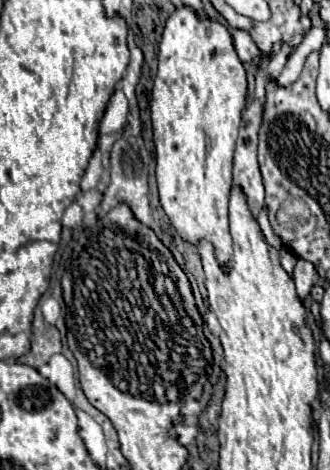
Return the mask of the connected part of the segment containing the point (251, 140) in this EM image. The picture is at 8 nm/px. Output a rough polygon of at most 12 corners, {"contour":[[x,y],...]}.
{"contour":[[289,47],[259,69],[255,93],[239,127],[233,185],[263,207],[265,189],[257,163],[257,133],[263,117],[265,83],[287,63]]}

